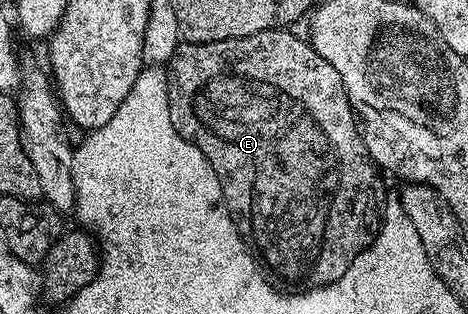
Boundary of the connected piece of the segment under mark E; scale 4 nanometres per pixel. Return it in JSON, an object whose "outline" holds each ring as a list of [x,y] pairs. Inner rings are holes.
{"outline":[[[271,28],[262,30],[258,34],[250,34],[246,38],[237,40],[223,40],[222,42],[206,42],[205,44],[181,43],[171,60],[166,65],[168,73],[168,105],[170,106],[170,122],[174,122],[174,130],[182,134],[198,150],[204,152],[204,157],[214,166],[214,174],[218,174],[218,182],[224,191],[224,203],[228,211],[232,213],[232,221],[236,223],[236,229],[245,244],[252,249],[253,253],[262,261],[265,269],[277,272],[288,286],[299,286],[301,289],[321,288],[332,284],[362,254],[367,248],[372,247],[372,239],[378,234],[382,209],[386,203],[384,196],[384,180],[381,169],[376,167],[370,153],[362,146],[347,148],[340,140],[324,140],[320,148],[315,148],[308,139],[315,132],[352,132],[357,131],[358,117],[352,110],[352,103],[348,100],[348,91],[344,89],[342,78],[322,54],[313,50],[311,43],[300,36],[295,36],[288,28]],[[296,124],[304,124],[300,128],[300,136],[304,141],[301,144],[292,144],[296,136]]]}

